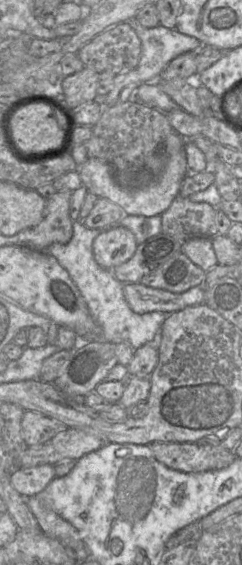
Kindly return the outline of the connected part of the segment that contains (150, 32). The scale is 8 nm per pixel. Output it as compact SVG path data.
M136 18L128 22L141 41L141 56L136 71L143 83L157 82L168 63L177 56L196 50L203 44L195 37L176 29L159 26L144 27Z

